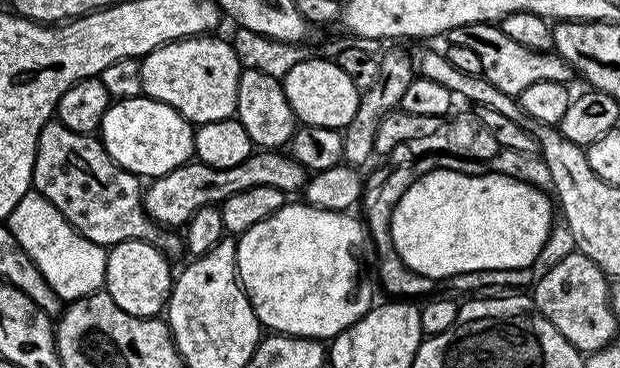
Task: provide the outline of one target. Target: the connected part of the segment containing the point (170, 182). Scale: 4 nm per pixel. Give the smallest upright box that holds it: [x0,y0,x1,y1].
[143,150,310,230]

